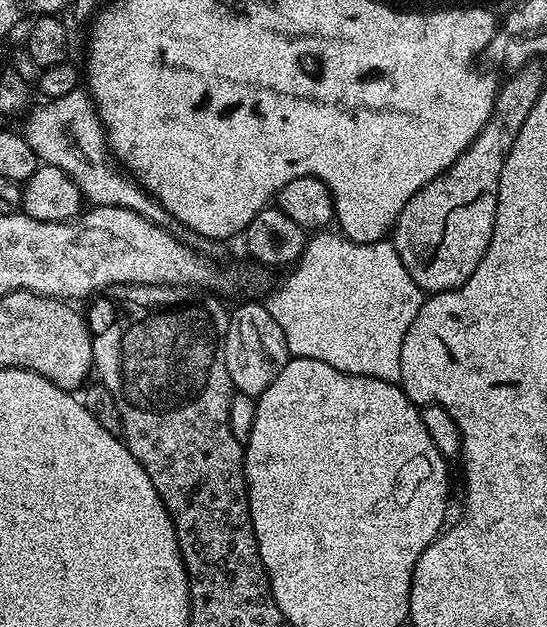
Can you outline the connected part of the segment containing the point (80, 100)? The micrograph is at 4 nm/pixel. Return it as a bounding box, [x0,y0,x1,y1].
[22,87,166,223]

